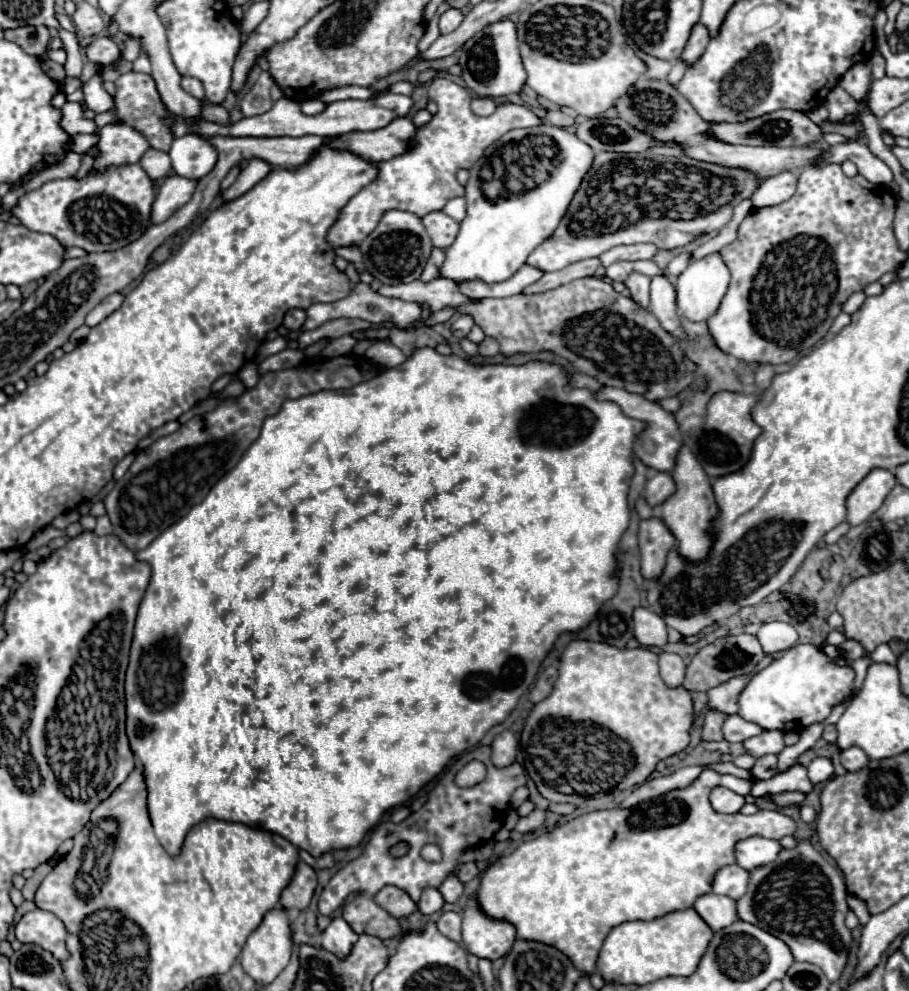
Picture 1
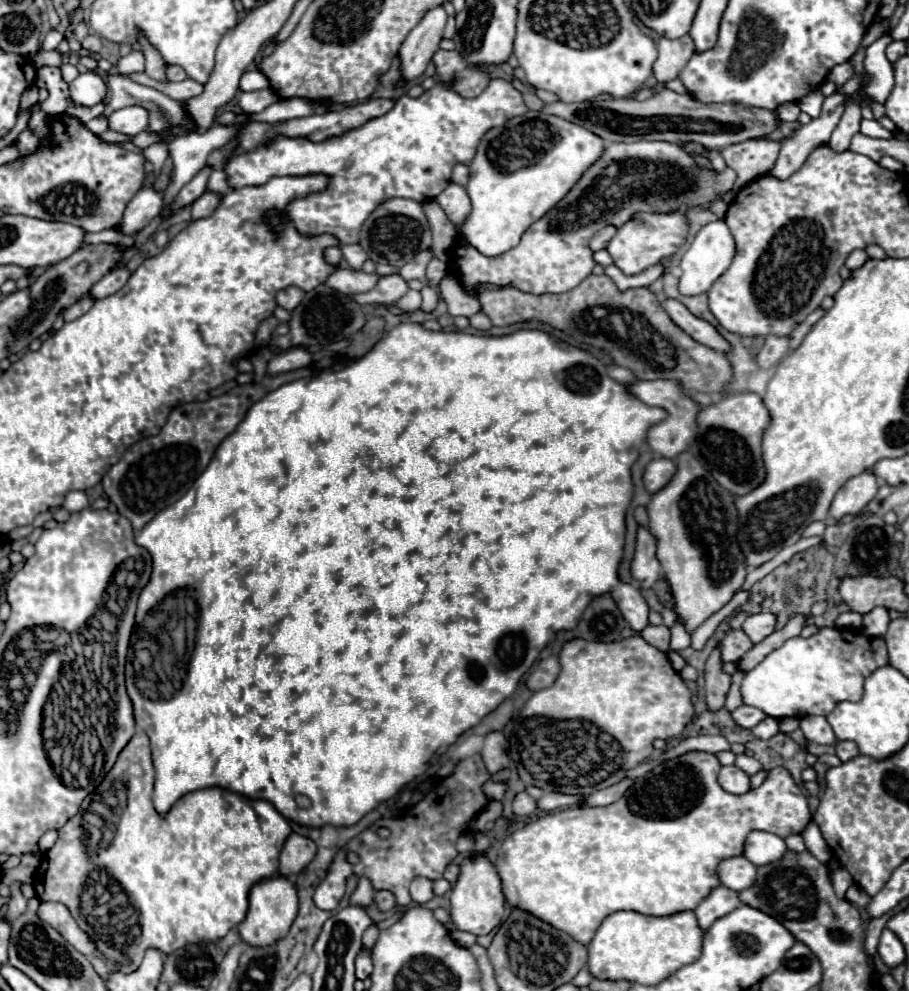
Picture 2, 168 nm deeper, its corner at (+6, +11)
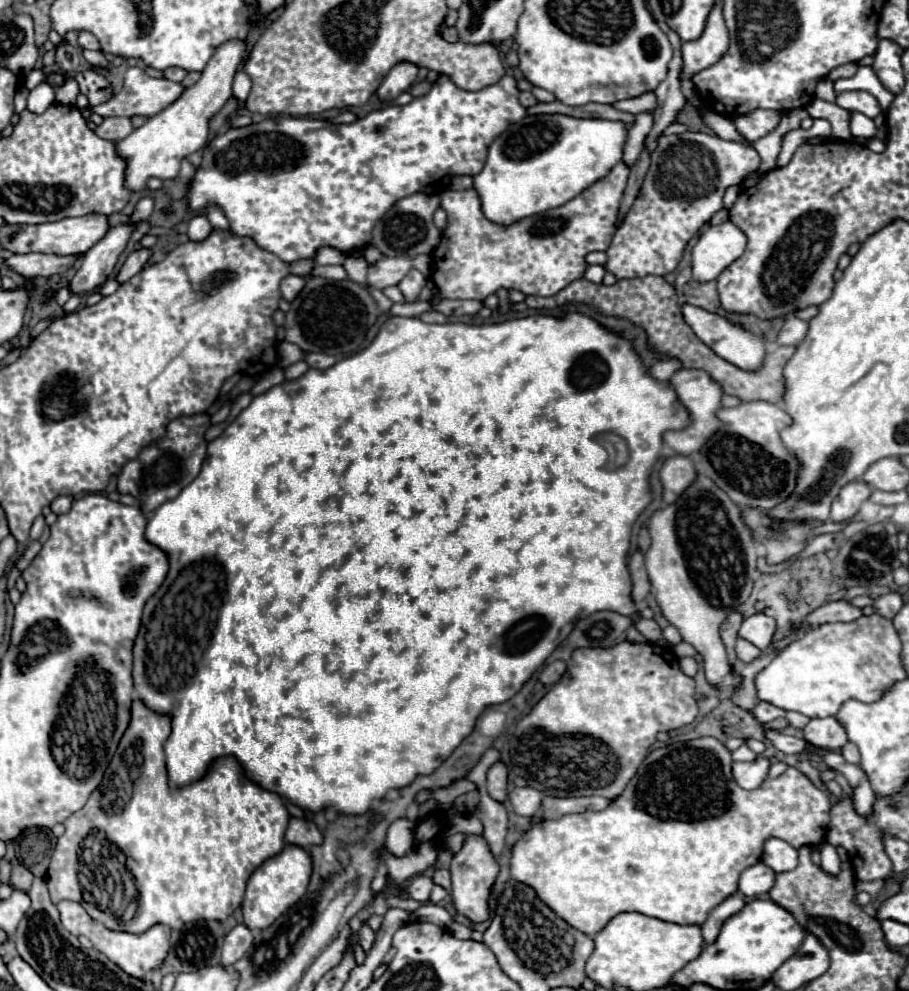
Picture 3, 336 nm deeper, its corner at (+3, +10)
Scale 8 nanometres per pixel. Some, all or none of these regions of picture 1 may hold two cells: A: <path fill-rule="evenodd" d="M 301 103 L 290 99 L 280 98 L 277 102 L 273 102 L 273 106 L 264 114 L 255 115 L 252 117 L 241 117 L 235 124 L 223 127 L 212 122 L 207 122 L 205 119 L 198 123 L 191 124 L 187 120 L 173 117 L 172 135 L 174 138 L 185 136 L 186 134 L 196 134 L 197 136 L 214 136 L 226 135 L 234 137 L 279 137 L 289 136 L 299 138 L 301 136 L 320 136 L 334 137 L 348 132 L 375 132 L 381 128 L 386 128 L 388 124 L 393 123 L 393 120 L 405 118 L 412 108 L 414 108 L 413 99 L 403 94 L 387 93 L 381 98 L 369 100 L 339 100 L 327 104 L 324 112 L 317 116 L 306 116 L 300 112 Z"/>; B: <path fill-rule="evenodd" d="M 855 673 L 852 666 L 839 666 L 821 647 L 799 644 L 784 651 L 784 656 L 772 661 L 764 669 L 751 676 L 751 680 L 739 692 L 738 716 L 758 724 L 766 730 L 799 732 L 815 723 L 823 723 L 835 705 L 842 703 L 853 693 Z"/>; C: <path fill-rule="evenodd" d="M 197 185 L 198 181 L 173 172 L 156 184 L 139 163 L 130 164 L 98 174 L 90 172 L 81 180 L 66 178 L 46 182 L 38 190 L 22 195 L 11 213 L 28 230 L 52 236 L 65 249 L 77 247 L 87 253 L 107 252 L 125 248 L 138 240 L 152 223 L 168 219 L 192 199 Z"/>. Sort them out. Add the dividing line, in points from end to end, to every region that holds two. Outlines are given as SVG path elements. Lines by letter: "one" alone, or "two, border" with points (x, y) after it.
A: one
B: one
C: two, border (157, 184), (152, 204), (151, 218), (153, 222)

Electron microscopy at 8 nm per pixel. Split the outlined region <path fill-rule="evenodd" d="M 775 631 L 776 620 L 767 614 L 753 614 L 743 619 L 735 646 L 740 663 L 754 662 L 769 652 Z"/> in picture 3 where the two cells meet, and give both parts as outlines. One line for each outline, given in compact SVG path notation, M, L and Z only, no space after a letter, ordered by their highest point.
M758 613L743 619L738 637L748 640L765 654L769 652L770 644L774 641L775 631L776 620L767 614Z
M737 637L735 652L740 663L754 662L755 659L759 659L763 655L762 650L741 637Z

